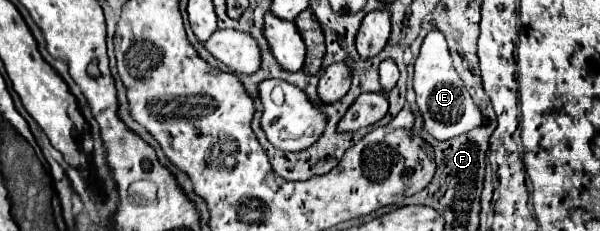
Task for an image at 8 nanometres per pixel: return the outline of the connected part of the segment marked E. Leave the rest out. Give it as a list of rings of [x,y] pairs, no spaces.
[[[438,29],[430,31],[424,37],[424,43],[420,47],[420,55],[414,63],[414,91],[416,91],[418,107],[424,117],[424,129],[440,141],[468,133],[468,131],[480,127],[484,121],[482,111],[476,107],[468,89],[464,87],[462,79],[458,77],[458,73],[452,65],[452,57],[450,57],[446,39]]]

